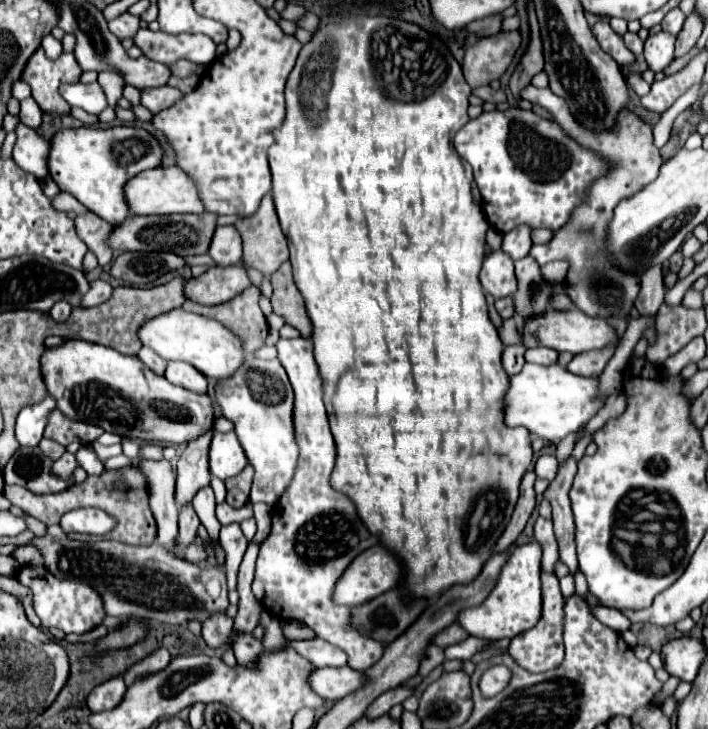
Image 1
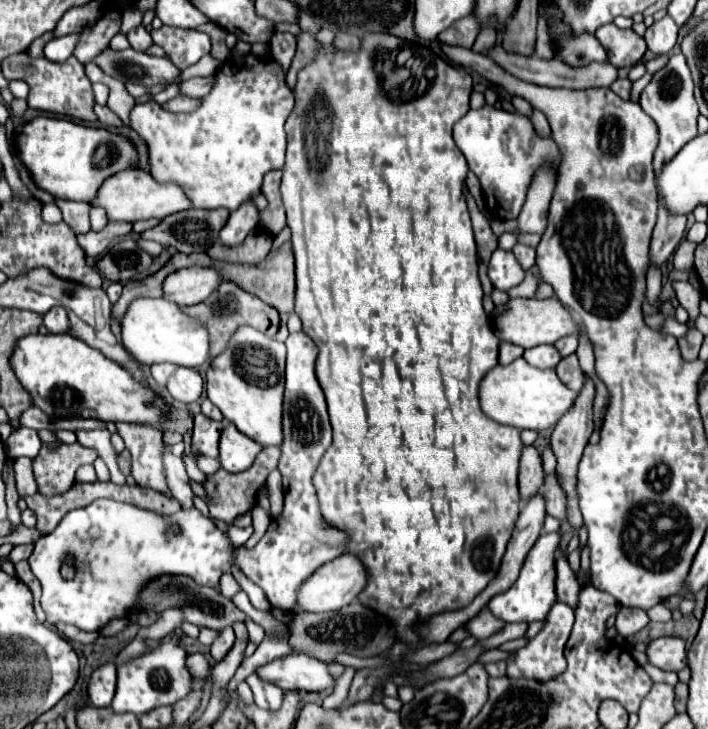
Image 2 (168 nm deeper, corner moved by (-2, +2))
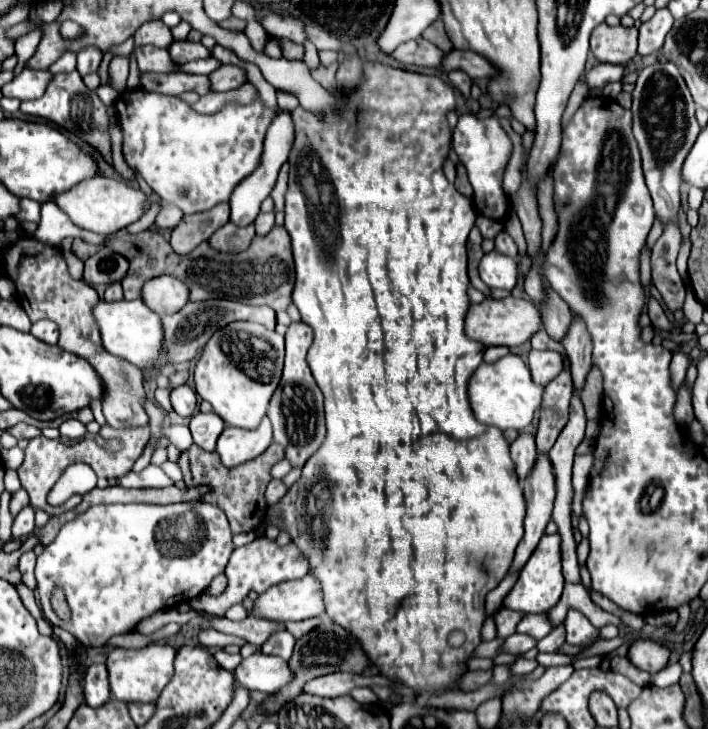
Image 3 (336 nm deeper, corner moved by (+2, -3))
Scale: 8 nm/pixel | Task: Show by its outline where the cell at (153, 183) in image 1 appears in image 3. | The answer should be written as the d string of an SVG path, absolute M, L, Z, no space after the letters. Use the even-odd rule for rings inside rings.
M95 175L91 181L81 181L79 185L75 185L75 189L63 193L63 197L55 197L55 203L81 229L111 235L111 233L117 233L123 227L139 221L145 213L149 213L149 209L155 203L161 205L163 201L155 195L145 195L139 187L135 187L129 181L123 181L123 179L117 181L117 179L107 179L103 175Z

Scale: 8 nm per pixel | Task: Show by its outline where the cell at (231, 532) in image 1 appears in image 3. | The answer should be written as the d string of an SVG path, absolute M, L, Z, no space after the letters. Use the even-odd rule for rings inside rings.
M281 629L281 631L275 631L275 633L261 645L261 649L263 649L263 653L267 653L267 655L277 655L277 657L283 657L283 659L287 661L287 659L291 657L293 645L295 645L295 637L293 637L289 631Z

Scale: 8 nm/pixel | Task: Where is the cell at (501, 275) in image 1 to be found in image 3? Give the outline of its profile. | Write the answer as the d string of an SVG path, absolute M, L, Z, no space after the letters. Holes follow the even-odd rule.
M491 251L481 259L479 275L491 289L511 291L517 283L517 261L497 251Z

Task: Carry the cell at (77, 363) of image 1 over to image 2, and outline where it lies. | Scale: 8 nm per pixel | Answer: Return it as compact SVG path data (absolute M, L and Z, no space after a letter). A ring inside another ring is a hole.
M31 334L23 336L19 344L15 344L11 354L11 368L15 368L15 376L27 392L31 392L33 406L43 410L51 418L99 418L103 422L141 422L141 424L159 424L159 418L169 412L169 406L163 398L145 390L137 384L131 374L105 358L99 350L87 346L83 340L73 338L71 334Z

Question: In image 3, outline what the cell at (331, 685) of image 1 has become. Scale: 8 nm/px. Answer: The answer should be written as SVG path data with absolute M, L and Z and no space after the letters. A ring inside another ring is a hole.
M255 653L241 661L241 665L235 669L235 677L251 691L263 691L267 695L273 695L289 685L295 675L289 669L287 661L283 661L281 657L273 659L271 655Z

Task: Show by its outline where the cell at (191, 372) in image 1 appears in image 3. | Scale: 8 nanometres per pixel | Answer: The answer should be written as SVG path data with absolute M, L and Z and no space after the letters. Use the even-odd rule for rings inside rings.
M189 385L175 387L171 391L171 405L173 405L173 411L179 413L181 417L191 417L197 409L197 395Z

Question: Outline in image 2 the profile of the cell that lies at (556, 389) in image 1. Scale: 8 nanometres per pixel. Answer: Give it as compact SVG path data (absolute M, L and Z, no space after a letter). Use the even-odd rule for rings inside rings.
M517 358L507 366L497 364L487 372L485 380L479 386L479 402L483 412L499 422L509 424L519 430L545 430L553 428L559 418L571 408L575 402L577 392L571 392L565 384L559 384L559 378L555 376L555 370L539 370L525 362L525 358Z

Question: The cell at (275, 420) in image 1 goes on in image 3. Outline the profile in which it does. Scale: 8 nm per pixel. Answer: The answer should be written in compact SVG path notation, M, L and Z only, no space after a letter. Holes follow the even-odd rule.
M237 321L231 323L219 331L213 333L209 343L205 345L197 365L195 365L195 389L197 395L203 401L209 401L213 411L231 427L239 429L257 429L261 419L267 415L267 407L271 401L271 395L275 393L279 379L281 379L281 369L283 369L283 337L275 331L267 331L261 325L247 323L247 321Z

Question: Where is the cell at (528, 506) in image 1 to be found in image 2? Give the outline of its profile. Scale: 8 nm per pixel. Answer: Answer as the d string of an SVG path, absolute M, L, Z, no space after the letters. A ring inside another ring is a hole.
M523 446L519 458L519 492L521 500L529 500L535 492L539 492L543 484L545 472L541 466L541 454L535 446Z

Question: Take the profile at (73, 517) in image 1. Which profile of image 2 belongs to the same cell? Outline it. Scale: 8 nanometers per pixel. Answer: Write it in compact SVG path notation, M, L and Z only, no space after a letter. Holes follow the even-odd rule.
M99 498L87 508L71 510L51 534L41 536L35 542L33 554L29 556L29 564L43 588L41 606L49 624L65 622L85 632L99 632L111 620L125 618L133 612L135 596L139 596L139 588L143 588L151 576L191 576L197 584L207 584L213 588L219 586L219 578L233 566L233 544L229 536L217 528L215 520L203 516L197 508L181 508L171 516L159 516L157 512L147 512L127 502ZM67 558L73 560L73 580L63 580L59 574L61 564Z

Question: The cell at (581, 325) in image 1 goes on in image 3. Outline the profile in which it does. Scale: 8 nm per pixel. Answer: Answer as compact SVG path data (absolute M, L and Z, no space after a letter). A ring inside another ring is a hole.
M507 297L501 301L485 299L479 305L471 305L471 309L465 317L465 329L471 339L481 341L485 347L491 347L491 345L517 347L517 345L531 341L533 335L543 329L541 307L529 299L519 299L519 297Z

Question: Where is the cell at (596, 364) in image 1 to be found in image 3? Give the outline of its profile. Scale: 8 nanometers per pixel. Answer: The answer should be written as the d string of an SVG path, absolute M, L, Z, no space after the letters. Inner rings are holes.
M563 367L563 371L555 377L555 381L551 381L545 387L539 431L535 435L539 453L549 453L549 449L557 441L559 433L567 425L569 401L571 401L571 375L569 375L567 367Z

